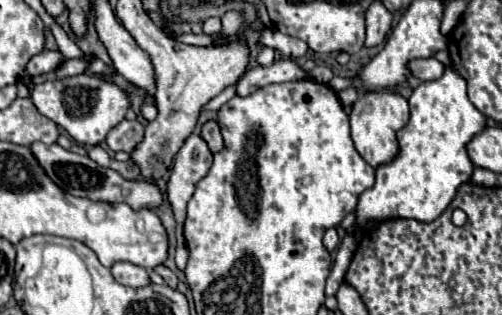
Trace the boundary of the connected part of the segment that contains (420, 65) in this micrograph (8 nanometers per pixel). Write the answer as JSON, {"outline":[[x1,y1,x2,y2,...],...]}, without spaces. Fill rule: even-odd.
{"outline":[[425,58,425,60,415,60,411,62,411,72,419,80,435,80,443,74,443,64,437,58]]}

